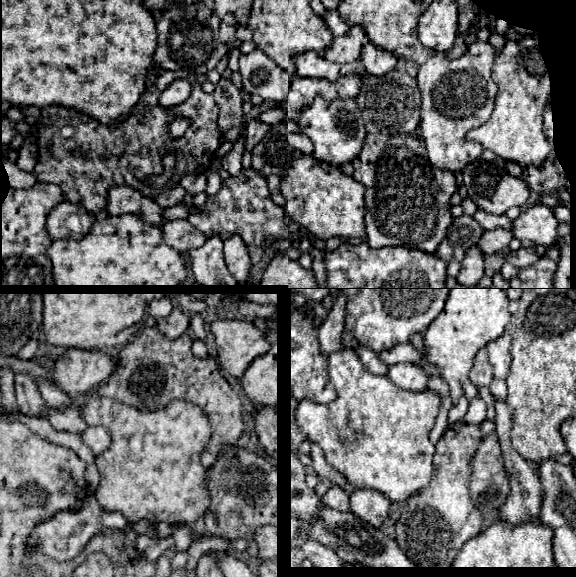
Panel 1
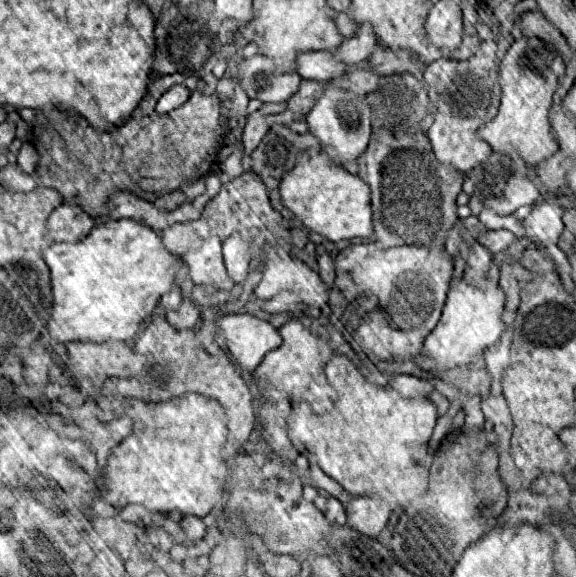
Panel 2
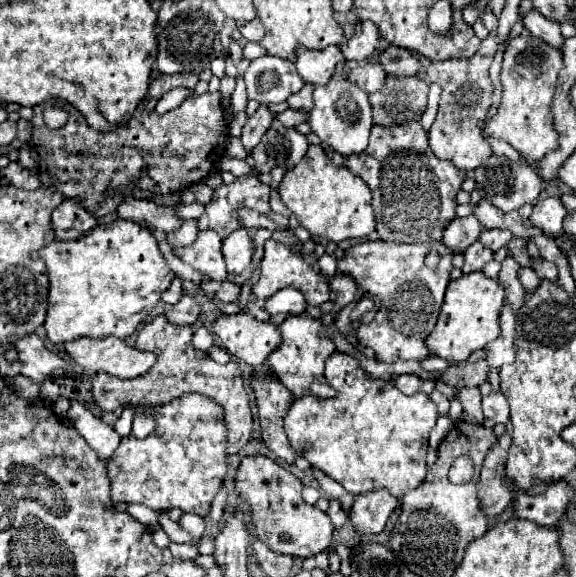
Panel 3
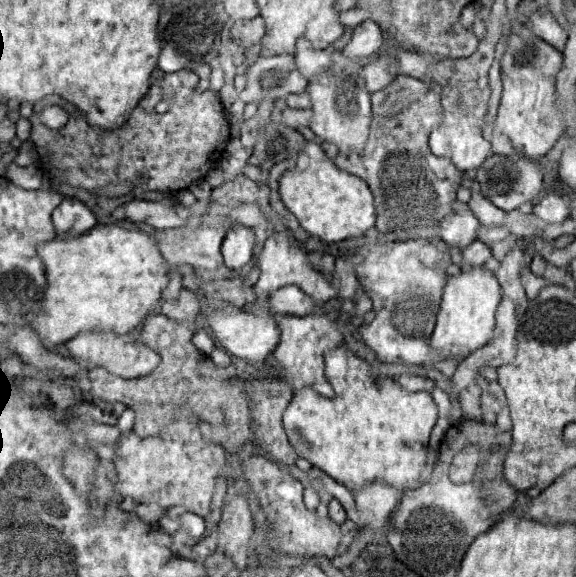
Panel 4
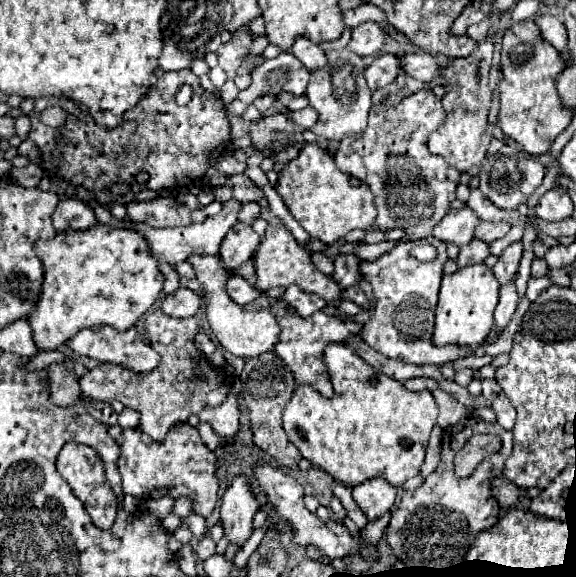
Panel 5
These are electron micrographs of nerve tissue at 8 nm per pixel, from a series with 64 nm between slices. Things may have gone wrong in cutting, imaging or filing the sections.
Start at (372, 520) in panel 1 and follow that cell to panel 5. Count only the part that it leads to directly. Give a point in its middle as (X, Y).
(376, 497)

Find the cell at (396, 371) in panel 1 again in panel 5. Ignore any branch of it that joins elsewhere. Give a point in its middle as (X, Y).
(417, 385)

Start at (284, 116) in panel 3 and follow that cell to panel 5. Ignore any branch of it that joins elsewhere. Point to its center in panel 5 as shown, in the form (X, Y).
(307, 118)

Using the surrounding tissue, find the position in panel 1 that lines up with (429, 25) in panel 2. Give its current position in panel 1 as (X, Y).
(423, 24)

